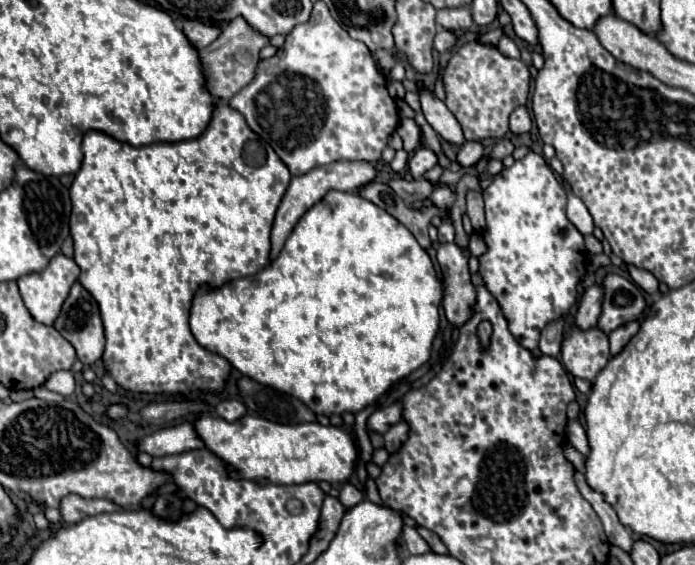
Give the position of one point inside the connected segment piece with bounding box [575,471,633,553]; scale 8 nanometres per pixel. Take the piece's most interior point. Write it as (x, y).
(617, 534)

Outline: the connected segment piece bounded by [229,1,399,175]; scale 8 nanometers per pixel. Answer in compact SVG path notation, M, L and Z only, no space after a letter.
M323 1L313 3L309 21L299 23L273 57L259 61L253 81L245 85L241 93L233 95L229 105L243 113L247 125L259 137L273 145L291 175L303 175L313 167L329 165L333 161L377 163L399 121L397 105L391 97L387 101L387 81L377 69L371 51L333 21Z

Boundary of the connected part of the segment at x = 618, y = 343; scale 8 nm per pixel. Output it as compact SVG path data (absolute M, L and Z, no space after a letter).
M631 321L631 323L625 323L625 325L621 325L619 329L615 329L615 331L611 331L609 333L609 345L611 345L611 355L617 355L617 353L621 353L621 349L629 343L629 339L637 333L637 329L639 329L639 323L637 321Z

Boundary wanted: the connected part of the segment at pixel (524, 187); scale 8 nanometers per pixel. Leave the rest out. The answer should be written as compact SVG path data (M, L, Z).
M533 151L515 161L509 169L503 169L499 175L495 175L493 183L483 191L483 199L487 215L483 239L487 251L479 257L479 275L483 277L489 293L497 299L509 323L509 331L513 333L517 343L529 351L537 349L541 329L551 321L565 319L569 315L569 309L577 301L577 283L585 275L587 267L583 235L565 215L565 189L553 175L553 169L547 165L547 161Z

